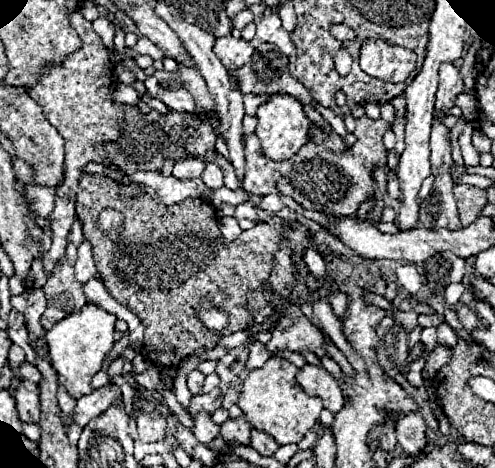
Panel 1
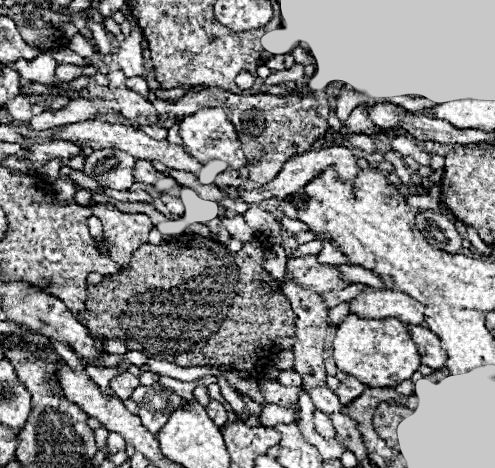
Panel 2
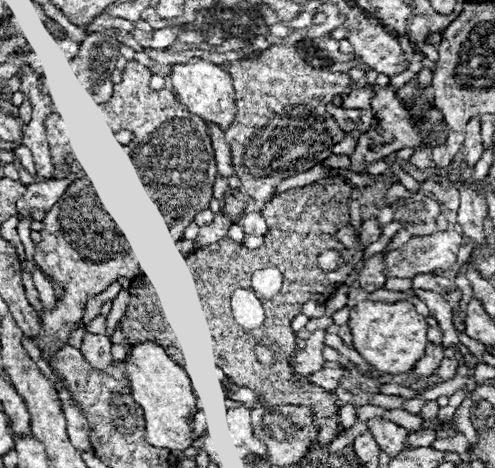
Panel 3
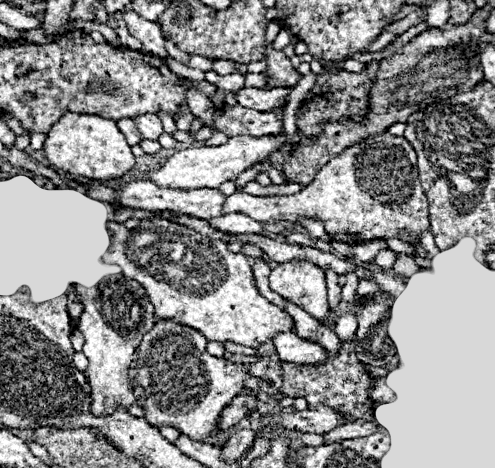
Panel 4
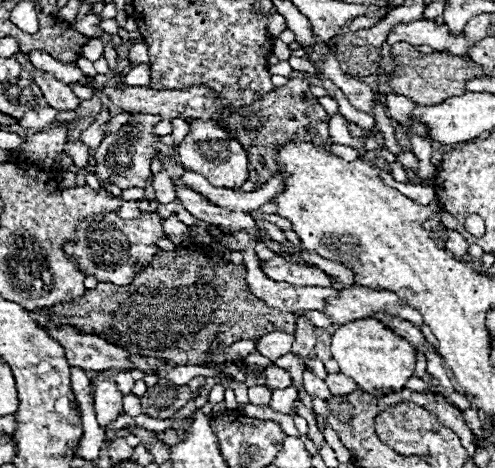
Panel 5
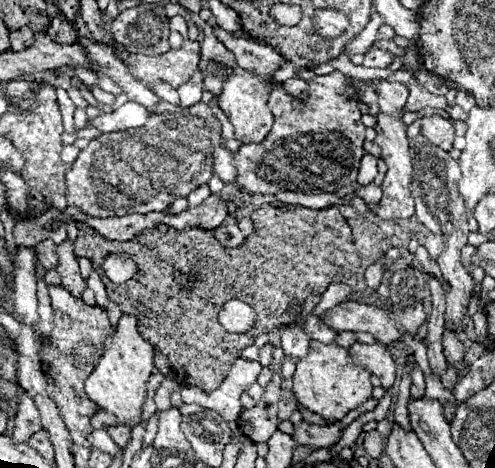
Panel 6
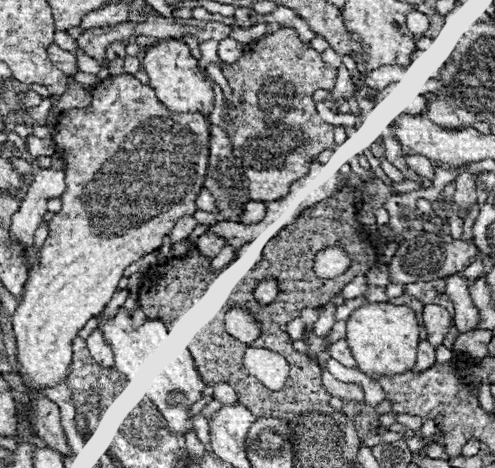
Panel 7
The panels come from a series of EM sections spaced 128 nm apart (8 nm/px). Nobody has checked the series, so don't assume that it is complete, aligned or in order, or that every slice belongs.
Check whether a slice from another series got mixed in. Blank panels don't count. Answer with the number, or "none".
none

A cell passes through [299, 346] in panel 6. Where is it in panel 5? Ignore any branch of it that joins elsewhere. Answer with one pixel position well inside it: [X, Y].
[279, 269]

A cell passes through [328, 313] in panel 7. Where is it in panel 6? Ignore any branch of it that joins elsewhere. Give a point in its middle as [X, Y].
[226, 401]

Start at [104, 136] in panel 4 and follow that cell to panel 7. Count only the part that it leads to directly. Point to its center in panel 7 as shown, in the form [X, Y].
[383, 337]

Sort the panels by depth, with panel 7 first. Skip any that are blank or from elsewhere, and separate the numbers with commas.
7, 3, 6, 1, 2, 5, 4

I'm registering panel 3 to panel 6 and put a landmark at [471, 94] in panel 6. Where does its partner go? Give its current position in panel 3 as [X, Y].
[422, 15]

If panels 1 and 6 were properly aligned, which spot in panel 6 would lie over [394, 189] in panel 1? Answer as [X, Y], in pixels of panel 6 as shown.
[374, 147]

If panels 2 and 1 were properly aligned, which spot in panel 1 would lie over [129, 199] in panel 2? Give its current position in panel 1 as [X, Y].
[177, 132]

